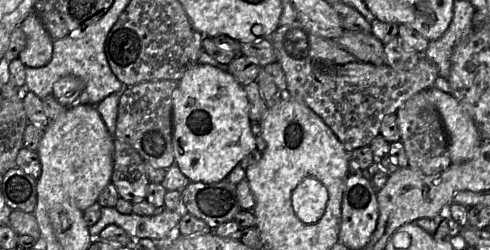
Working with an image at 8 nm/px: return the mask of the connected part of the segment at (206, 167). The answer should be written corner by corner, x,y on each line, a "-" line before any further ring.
203,63
189,67
177,82
172,95
172,144
175,164
190,182
221,182
245,156
256,149
244,86
227,71

